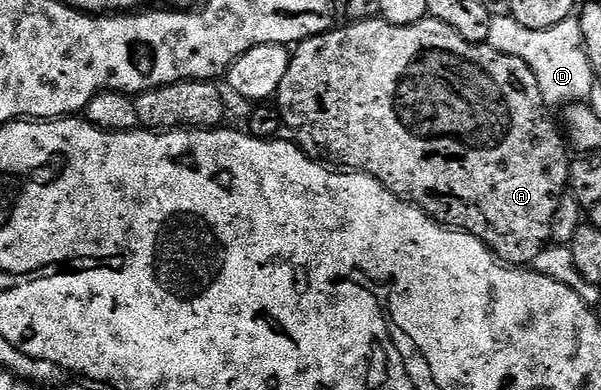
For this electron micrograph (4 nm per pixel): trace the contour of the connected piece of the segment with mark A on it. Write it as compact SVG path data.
M381 18L370 19L355 19L350 22L354 24L347 28L335 26L329 32L302 41L293 49L276 97L276 107L282 116L285 131L291 132L289 135L298 147L313 160L323 160L327 165L351 172L364 172L376 178L393 196L406 204L415 204L437 224L445 224L448 228L480 238L480 242L487 244L502 263L511 266L533 265L536 254L543 252L551 243L552 222L556 218L559 202L568 192L572 159L571 153L566 153L568 144L563 129L554 125L550 117L551 109L544 94L540 94L540 82L536 82L536 74L532 74L532 70L520 58L504 54L487 43L470 44L460 38L452 26L433 18L421 20L412 26L392 26Z

